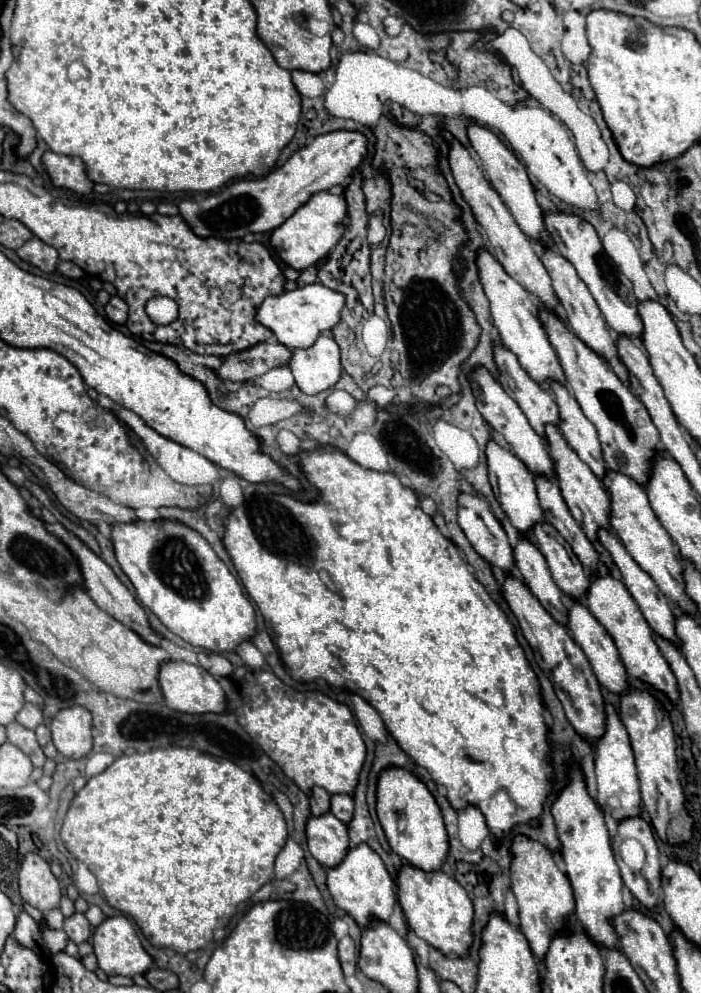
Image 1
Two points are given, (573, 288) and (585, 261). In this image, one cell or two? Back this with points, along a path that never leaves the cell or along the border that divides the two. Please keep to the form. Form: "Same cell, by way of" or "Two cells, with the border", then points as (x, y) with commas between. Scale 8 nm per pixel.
Two cells, with the border (559, 254), (572, 263), (579, 279), (586, 284), (590, 294), (596, 300), (596, 304)

